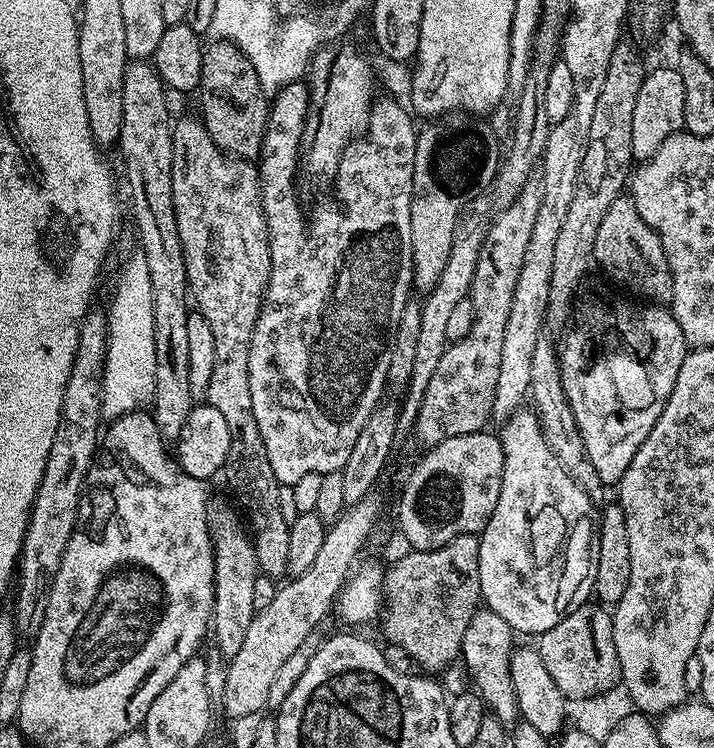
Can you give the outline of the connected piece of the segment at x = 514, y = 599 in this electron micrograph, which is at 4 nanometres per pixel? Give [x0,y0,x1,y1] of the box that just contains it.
[478,410,594,634]

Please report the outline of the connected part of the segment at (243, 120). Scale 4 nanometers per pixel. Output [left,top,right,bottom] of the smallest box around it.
[199,38,270,159]

